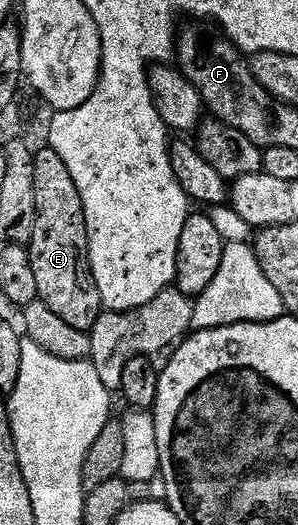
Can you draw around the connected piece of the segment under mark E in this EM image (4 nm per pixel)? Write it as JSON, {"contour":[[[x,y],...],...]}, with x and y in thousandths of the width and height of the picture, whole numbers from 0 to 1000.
{"contour":[[[164,276],[144,278],[114,299],[121,322],[121,444],[94,467],[107,490],[107,514],[121,520],[121,550],[128,568],[188,604],[205,604],[225,619],[272,630],[305,630],[346,596],[336,550],[322,550],[322,528],[309,520],[302,484],[295,482],[295,436],[282,421],[282,390],[268,383],[268,368],[255,368],[255,345],[242,345],[242,330],[228,330],[228,314]]]}

